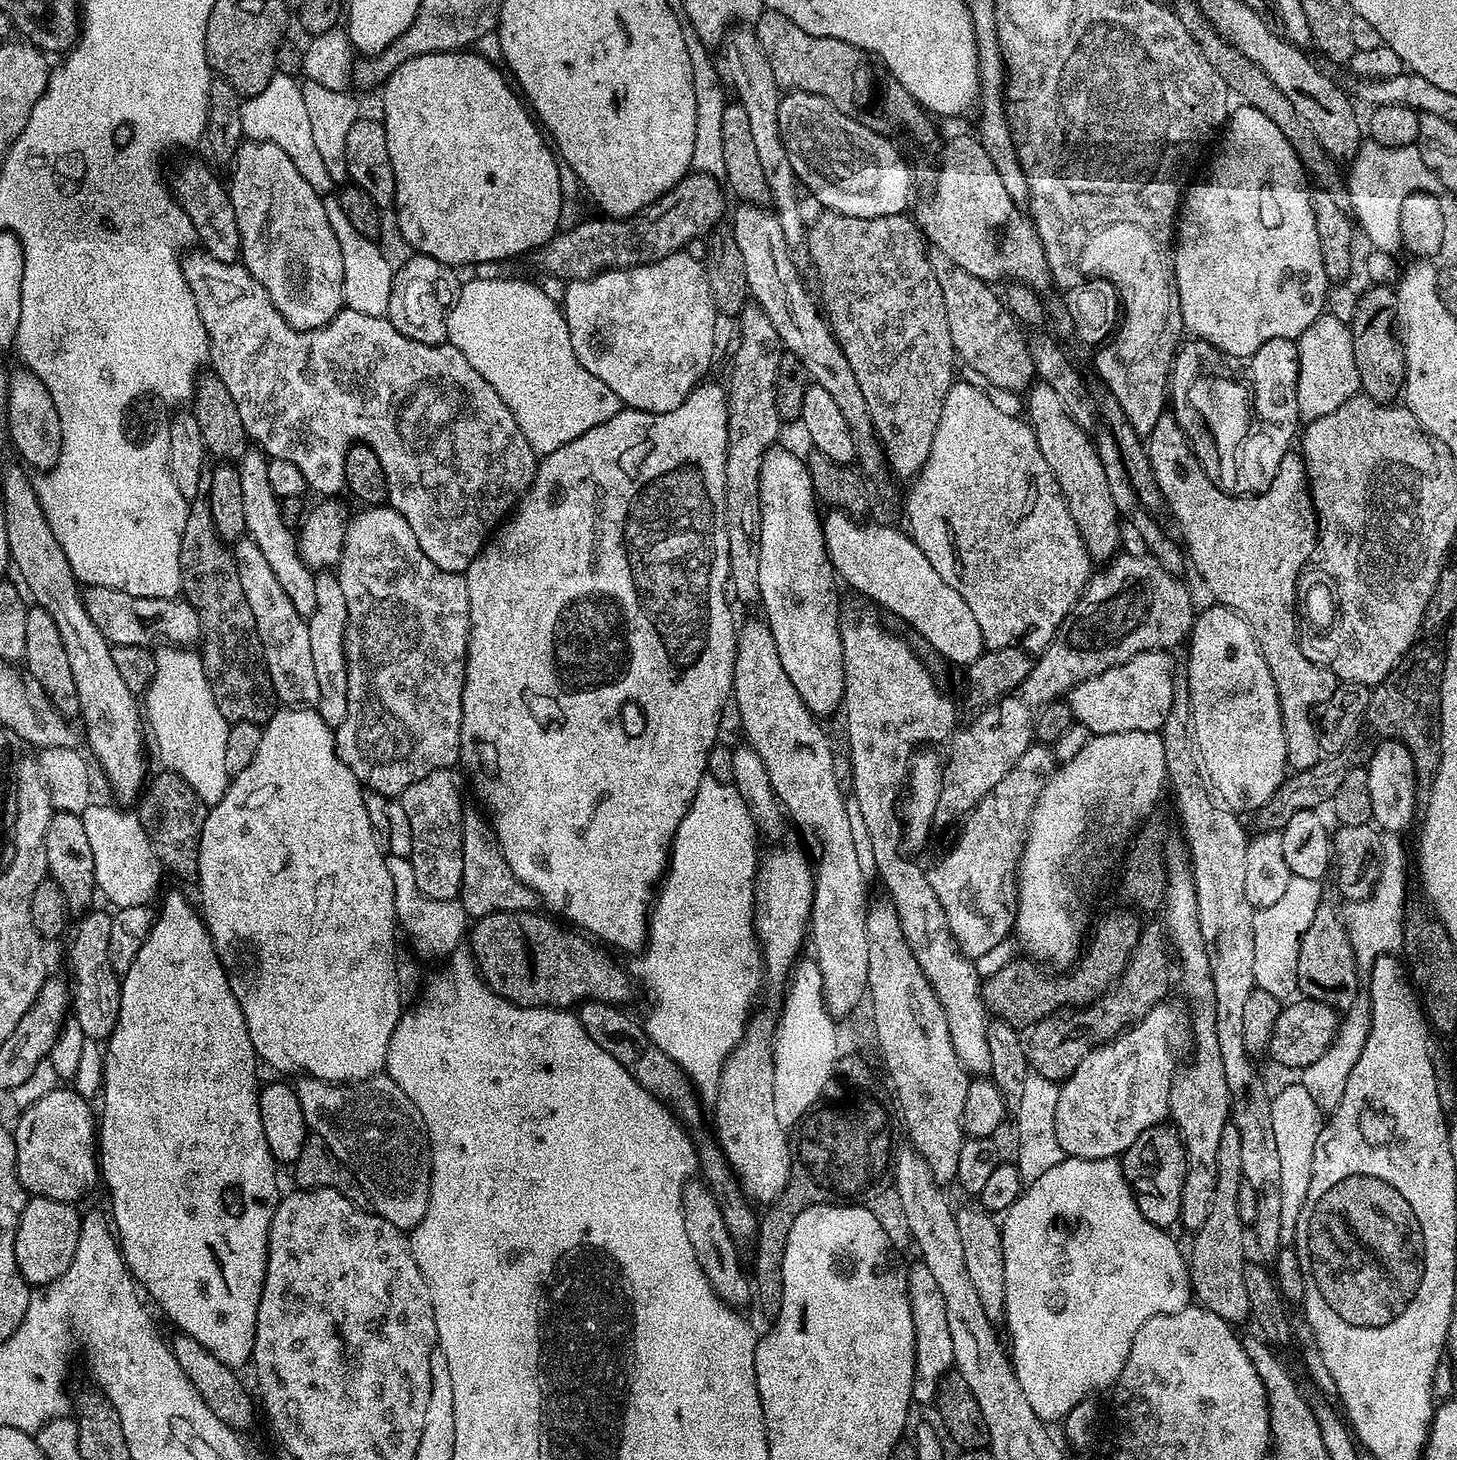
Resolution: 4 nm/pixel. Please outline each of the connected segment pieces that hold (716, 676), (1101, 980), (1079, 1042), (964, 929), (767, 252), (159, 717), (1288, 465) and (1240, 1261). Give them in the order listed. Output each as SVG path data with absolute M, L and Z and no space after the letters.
M701 382L701 383L699 383L699 384L697 384L697 385L696 385L696 389L694 389L694 391L692 391L692 392L691 392L691 394L690 394L690 395L688 395L688 397L687 397L687 398L685 398L685 400L684 400L684 401L683 401L683 402L682 402L682 406L678 406L678 407L677 407L677 408L675 408L675 409L674 409L674 410L670 410L670 411L669 411L669 412L638 412L638 411L635 411L635 410L621 410L621 411L620 411L620 412L619 412L619 413L618 413L618 414L614 414L614 418L610 418L610 419L609 419L609 420L607 420L607 421L606 421L606 422L602 422L602 423L601 423L601 424L599 424L599 425L598 425L598 426L594 426L594 427L593 427L593 428L591 428L591 429L590 429L590 430L586 430L586 434L578 434L578 438L574 438L574 442L566 442L566 446L558 446L558 450L554 450L554 454L550 454L550 455L549 455L549 456L545 456L545 457L543 457L543 459L541 459L541 460L540 460L540 461L539 461L539 463L537 463L537 466L536 466L536 476L535 476L535 477L534 477L534 479L532 479L532 486L531 486L531 488L529 488L529 489L528 489L528 491L527 491L527 492L525 492L525 493L524 493L524 495L523 495L523 496L521 496L521 497L520 497L520 499L519 499L519 501L518 501L518 503L517 503L517 505L516 505L516 507L515 507L515 508L513 508L513 509L512 509L512 511L511 511L511 513L510 513L510 515L509 515L509 516L508 516L508 517L507 517L507 519L505 519L505 520L504 520L504 521L503 521L503 523L501 523L501 524L500 524L500 525L499 525L499 527L497 527L497 528L496 528L496 529L495 529L495 532L494 532L494 535L493 535L493 536L492 536L492 537L491 537L491 539L489 539L489 540L488 540L488 541L487 541L487 543L485 543L485 545L484 545L484 547L483 547L483 548L481 548L481 550L480 550L480 552L479 552L479 553L478 553L478 555L476 555L476 557L475 557L475 558L474 558L474 562L470 562L470 566L469 566L469 567L468 567L468 571L467 571L467 572L465 572L465 573L463 573L463 578L464 578L464 581L465 581L465 582L466 582L466 590L467 590L467 591L468 591L468 593L469 593L469 594L470 594L470 634L469 634L469 635L468 635L468 657L467 657L467 658L466 658L466 678L465 678L465 679L464 679L464 689L463 689L463 690L462 690L462 726L461 726L461 727L460 727L460 759L459 759L459 763L460 763L460 764L461 764L461 765L463 765L463 764L464 764L464 768L465 768L465 770L466 770L466 771L468 771L468 776L469 776L469 778L470 778L470 779L472 779L472 788L473 788L473 790L474 790L474 791L476 791L476 796L477 796L477 798L478 798L478 799L480 799L480 800L481 800L481 802L482 802L482 803L484 803L484 805L482 805L482 808L483 808L483 811L484 811L484 812L485 812L485 813L486 813L486 815L487 815L487 817L488 817L488 823L489 823L489 824L491 824L491 825L492 825L492 829L494 829L494 830L495 830L495 832L496 832L496 837L497 837L497 838L498 838L498 842L499 842L499 843L500 843L500 849L501 849L501 850L502 850L502 854L503 854L503 855L504 855L504 857L505 857L505 858L506 858L506 862L507 862L507 863L508 863L508 865L509 865L509 866L510 866L510 870L514 870L514 874L515 874L515 875L516 875L516 876L517 876L517 877L518 877L518 879L520 879L520 880L521 880L521 881L522 881L522 882L526 882L526 886L530 886L530 890L534 890L534 891L535 891L535 892L536 892L536 894L537 894L537 897L539 897L539 899L540 899L540 900L541 900L541 901L542 901L542 904L545 904L545 906L546 906L546 907L548 907L548 908L553 908L553 910L554 910L554 911L556 911L556 912L561 912L561 914L562 914L562 915L564 915L564 916L565 916L565 918L566 918L566 919L568 919L568 920L569 920L569 922L568 922L568 921L567 921L567 923L568 923L568 924L569 924L569 925L571 925L571 927L572 927L572 928L573 928L573 929L576 929L576 930L579 930L579 931L580 931L580 932L581 932L581 933L584 933L584 934L587 934L587 935L588 935L588 936L589 936L589 937L592 937L592 938L595 938L595 939L596 939L596 940L597 940L597 941L600 941L600 940L605 940L605 942L604 942L604 941L600 941L600 942L603 942L603 943L604 943L604 944L605 944L605 945L608 945L608 944L613 944L613 946L614 946L614 947L616 947L616 948L621 948L621 950L622 950L622 951L624 951L624 952L632 952L632 953L631 953L631 954L636 954L636 953L639 953L639 952L640 952L640 951L641 951L641 949L643 949L643 947L644 947L644 945L645 945L645 944L647 944L647 943L648 943L648 918L649 918L649 915L650 915L650 905L651 905L651 904L652 904L652 903L653 903L653 900L654 900L654 889L655 889L655 888L656 888L656 887L657 887L657 885L659 885L659 883L660 883L660 881L661 881L661 879L662 879L662 877L663 877L663 875L664 875L664 873L665 873L665 871L666 871L666 869L667 869L667 867L668 867L668 854L669 854L669 852L671 852L671 850L672 850L672 839L673 839L673 838L674 838L674 834L675 834L675 833L676 833L676 831L677 831L677 830L678 830L678 826L679 826L679 825L680 825L680 823L681 823L681 822L682 822L682 818L683 818L683 817L684 817L684 815L685 815L685 814L686 814L686 810L687 810L687 809L688 809L688 807L689 807L689 806L690 806L690 802L691 802L691 801L692 801L692 799L693 799L693 798L694 798L694 794L695 794L695 793L696 793L696 791L697 791L697 790L698 790L698 786L699 786L699 785L700 785L700 783L701 783L701 782L703 782L703 781L704 781L704 778L705 778L705 775L706 775L706 773L707 773L707 771L708 771L708 755L709 755L709 754L710 754L710 750L711 750L711 749L712 749L712 748L714 748L714 747L717 747L717 744L718 744L718 740L716 740L716 731L718 731L718 730L719 730L719 728L720 728L720 715L722 715L722 714L723 714L723 712L724 712L724 703L726 703L726 702L727 702L727 703L729 703L729 700L730 700L730 697L731 697L731 695L732 695L732 679L733 679L733 678L734 678L734 662L735 662L735 661L736 661L736 634L737 634L737 631L738 631L738 624L737 624L737 621L735 621L735 622L734 622L734 621L732 621L732 612L731 612L731 610L730 610L730 609L728 609L728 596L729 596L729 593L728 593L728 592L727 592L727 591L726 591L726 589L727 589L727 588L728 588L728 587L729 587L729 584L730 584L730 581L729 581L729 579L728 579L728 563L729 563L729 562L730 562L730 550L729 550L729 549L728 549L728 543L727 543L727 542L726 542L726 526L725 526L725 525L724 525L724 491L725 491L725 490L726 490L726 442L727 442L727 441L728 441L728 393L727 393L727 391L726 391L726 388L725 388L725 385L724 385L724 384L723 384L723 383L720 383L720 384L708 384L708 383L709 383L709 382Z
M1116 910L1108 916L1108 920L1104 920L1096 932L1095 943L1092 944L1091 952L1088 952L1085 964L1081 965L1080 971L1068 978L1053 979L1042 974L1033 964L1019 963L1016 959L1010 961L1002 970L982 980L980 997L984 1000L984 1007L995 1019L1004 1020L1017 1028L1024 1023L1027 1025L1028 1020L1033 1021L1044 1012L1052 1011L1057 1004L1091 999L1096 992L1103 991L1109 980L1120 971L1127 959L1128 949L1135 944L1136 927L1142 920L1140 916L1135 916L1135 911L1132 912Z
M1149 923L1145 927L1135 960L1132 960L1131 968L1128 968L1127 976L1121 980L1116 992L1106 996L1096 1008L1089 1009L1088 1012L1056 1016L1056 1019L1040 1025L1033 1036L1032 1047L1027 1051L1033 1073L1055 1082L1067 1080L1070 1074L1074 1074L1078 1062L1082 1062L1086 1053L1099 1044L1113 1040L1167 997L1164 995L1174 988L1174 956L1170 951L1165 929L1159 923L1156 924Z
M1034 742L1022 754L1022 758L994 790L990 790L970 813L972 820L972 836L964 832L960 841L937 862L933 868L927 869L928 881L938 894L938 902L942 902L946 922L950 926L950 934L954 942L962 950L964 956L972 961L988 953L998 942L1011 937L1016 921L1016 905L1018 903L1018 865L1020 853L1024 850L1024 841L1028 834L1028 825L1032 822L1032 813L1036 810L1036 803L1040 792L1044 789L1046 778L1053 775L1058 767L1058 760L1052 757L1053 749L1047 744Z
M741 203L739 207L730 216L730 223L738 242L738 251L742 253L742 262L746 266L746 282L751 299L767 314L770 322L774 322L774 330L778 330L781 345L800 359L811 383L822 386L822 390L829 392L838 405L838 410L842 410L842 418L846 418L856 443L859 467L869 477L878 475L880 468L882 472L885 467L884 452L880 449L876 433L872 431L866 398L862 398L858 378L854 378L854 370L850 370L850 362L846 362L840 344L832 335L831 327L800 281L800 274L792 262L793 251L782 238L782 226L778 226L775 215L767 207L745 203Z
M172 650L168 660L176 669L156 667L152 685L143 693L146 724L151 739L152 736L156 739L163 767L180 775L190 784L202 804L211 806L226 794L230 783L226 770L226 734L230 725L226 718L222 718L222 710L218 710L214 694L210 694L203 659L197 653L195 656L192 650Z
M1165 414L1158 418L1154 430L1146 438L1146 447L1150 466L1156 473L1156 485L1160 491L1163 503L1168 504L1180 532L1184 535L1186 556L1196 567L1202 583L1208 587L1208 592L1213 596L1217 605L1232 608L1252 628L1254 638L1260 647L1262 658L1266 666L1270 666L1270 678L1274 678L1274 686L1278 690L1278 702L1282 710L1282 730L1286 734L1286 758L1292 772L1310 770L1322 759L1318 746L1318 724L1314 713L1318 706L1323 706L1334 694L1338 683L1335 674L1327 667L1321 666L1317 661L1300 649L1298 635L1298 585L1300 574L1308 567L1309 560L1318 552L1318 521L1316 508L1312 505L1312 494L1305 492L1292 492L1292 484L1296 484L1296 468L1304 468L1304 457L1299 451L1290 450L1282 458L1278 470L1274 474L1274 482L1265 492L1250 496L1229 496L1206 474L1200 465L1196 451L1192 449L1192 441L1180 428L1180 423L1175 415Z
M1229 1122L1222 1130L1222 1139L1218 1142L1218 1178L1214 1182L1214 1202L1210 1202L1210 1214L1206 1214L1206 1222L1202 1222L1202 1226L1195 1229L1192 1256L1190 1252L1186 1263L1193 1297L1203 1307L1218 1314L1218 1318L1233 1326L1239 1326L1250 1316L1250 1302L1246 1298L1244 1281L1246 1225L1238 1218L1237 1207L1238 1190L1243 1183L1242 1138L1235 1126Z

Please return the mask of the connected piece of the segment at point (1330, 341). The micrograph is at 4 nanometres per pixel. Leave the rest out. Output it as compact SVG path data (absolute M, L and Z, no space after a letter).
M1321 313L1296 341L1299 374L1295 393L1301 421L1310 422L1333 413L1361 391L1358 367L1354 359L1349 323L1339 320L1332 313Z

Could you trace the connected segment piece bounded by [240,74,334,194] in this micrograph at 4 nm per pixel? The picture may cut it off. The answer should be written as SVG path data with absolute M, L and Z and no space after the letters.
M279 74L272 76L270 82L266 82L264 90L258 90L258 94L247 97L241 103L240 113L242 114L242 130L247 139L270 142L281 150L286 150L298 174L302 174L302 178L306 178L306 182L310 182L310 186L314 186L316 192L328 194L333 191L332 179L318 154L310 131L310 117L306 115L302 84L297 77Z

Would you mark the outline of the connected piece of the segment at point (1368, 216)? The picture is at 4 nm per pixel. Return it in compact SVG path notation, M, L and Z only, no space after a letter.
M1368 142L1359 148L1350 162L1352 166L1356 165L1346 172L1355 223L1364 224L1364 236L1372 240L1371 247L1375 251L1387 253L1397 247L1400 240L1402 202L1415 192L1435 193L1438 188L1436 176L1429 171L1426 162L1420 160L1420 153L1412 148L1387 148Z

